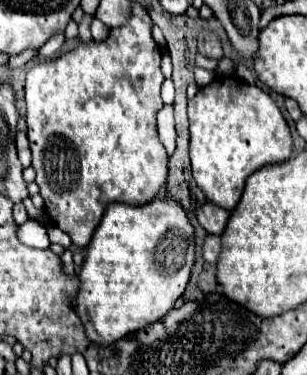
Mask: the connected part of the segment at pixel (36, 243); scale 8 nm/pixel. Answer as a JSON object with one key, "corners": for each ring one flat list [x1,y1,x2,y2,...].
{"corners":[[26,220,24,226,18,226,18,238,22,240,22,244,32,246,32,248,48,248,50,246,46,228,34,220]]}

